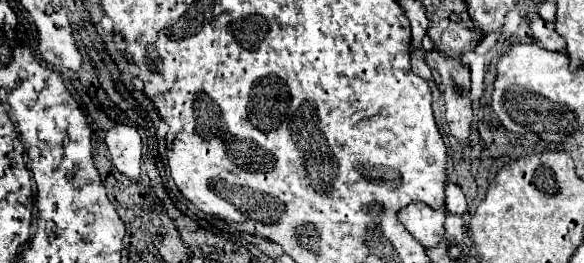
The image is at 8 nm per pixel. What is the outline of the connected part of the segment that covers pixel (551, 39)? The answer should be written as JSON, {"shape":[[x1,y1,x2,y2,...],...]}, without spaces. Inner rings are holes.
{"shape":[[536,17,536,19,530,21,530,31,532,31,534,41,536,41,538,45,542,45,544,49,548,49,548,51,558,51,558,53,564,51,566,43,564,43,564,39,556,33,552,21,544,21,544,19]]}

